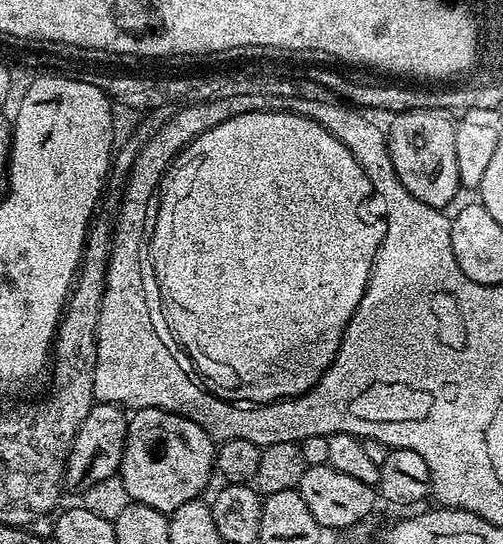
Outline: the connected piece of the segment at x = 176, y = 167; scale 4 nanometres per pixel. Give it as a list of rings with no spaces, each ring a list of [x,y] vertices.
[[[272,110],[238,114],[217,124],[209,132],[194,138],[167,167],[157,194],[157,209],[153,214],[153,229],[149,234],[149,257],[157,276],[163,314],[167,318],[171,335],[179,343],[179,349],[191,359],[192,367],[206,379],[218,398],[226,398],[236,404],[262,404],[296,398],[298,394],[312,390],[320,376],[331,367],[345,328],[357,304],[361,304],[377,248],[383,243],[387,231],[382,221],[363,222],[363,214],[359,209],[372,194],[369,176],[365,176],[361,164],[353,160],[353,152],[349,152],[349,148],[345,148],[337,136],[321,128],[321,124],[311,118]]]

